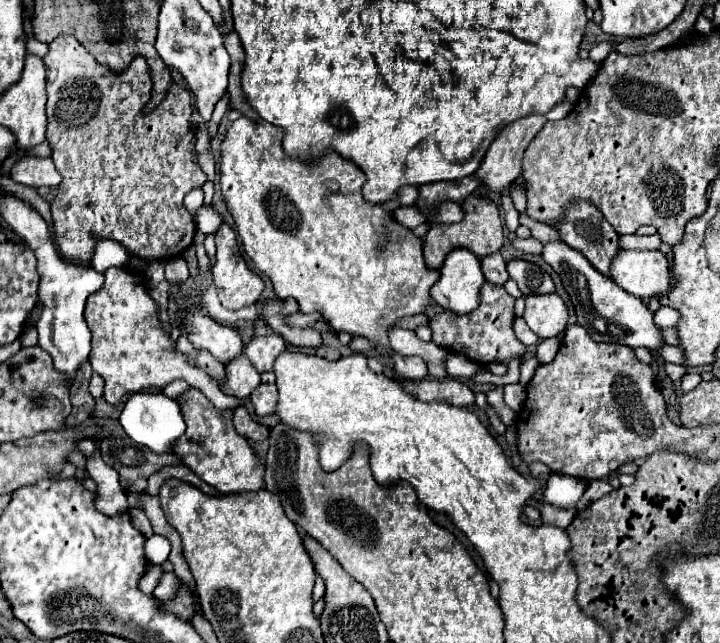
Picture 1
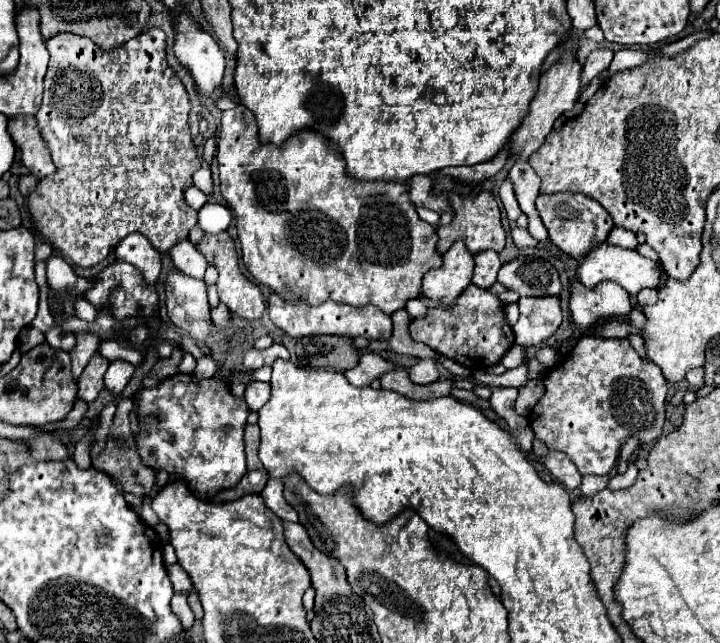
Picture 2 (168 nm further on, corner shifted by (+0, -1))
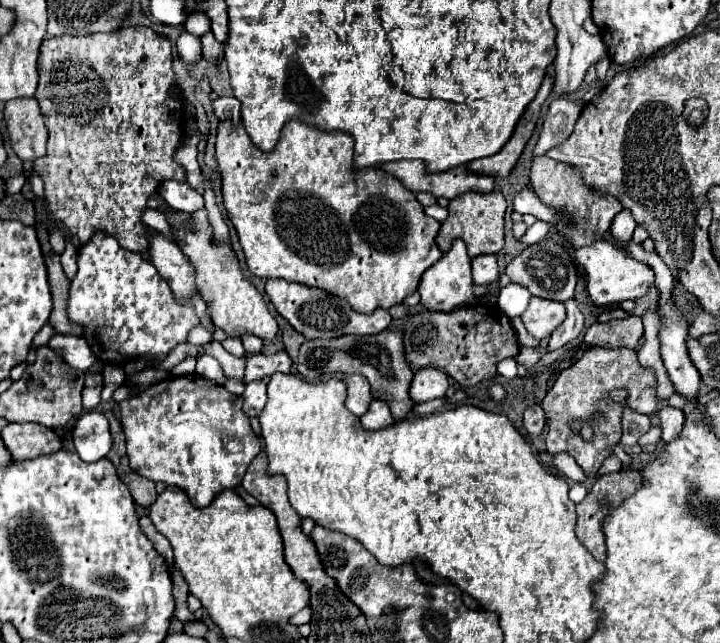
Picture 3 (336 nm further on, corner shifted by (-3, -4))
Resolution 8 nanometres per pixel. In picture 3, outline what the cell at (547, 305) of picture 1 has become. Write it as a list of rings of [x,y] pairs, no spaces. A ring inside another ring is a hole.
[[[531,298],[527,310],[521,314],[521,322],[531,336],[545,340],[565,320],[565,306],[543,298]]]

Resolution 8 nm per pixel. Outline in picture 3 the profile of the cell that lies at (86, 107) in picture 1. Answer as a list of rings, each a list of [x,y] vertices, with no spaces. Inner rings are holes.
[[[121,26],[115,32],[105,32],[105,34],[89,34],[89,36],[45,36],[41,42],[39,50],[39,86],[35,92],[35,98],[41,106],[41,114],[45,118],[45,126],[49,130],[49,140],[47,140],[47,152],[43,158],[35,162],[35,172],[41,176],[45,184],[45,224],[59,226],[67,236],[77,238],[81,244],[85,244],[97,230],[103,230],[109,236],[115,236],[119,244],[131,252],[147,252],[149,248],[149,228],[141,224],[141,212],[147,210],[147,198],[157,192],[159,184],[165,180],[179,180],[185,182],[185,170],[173,160],[175,148],[181,142],[183,134],[183,124],[179,114],[183,112],[183,96],[177,88],[175,74],[171,70],[171,42],[159,34],[155,34],[147,26]]]

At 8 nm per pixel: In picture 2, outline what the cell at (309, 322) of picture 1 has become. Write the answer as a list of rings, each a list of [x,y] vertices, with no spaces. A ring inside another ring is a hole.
[[[272,293],[268,299],[268,315],[276,327],[280,327],[290,337],[314,337],[314,335],[346,335],[346,337],[366,337],[366,339],[380,339],[388,341],[392,337],[392,319],[390,315],[382,313],[380,309],[368,305],[368,307],[350,307],[340,305],[334,301],[326,301],[316,307],[308,305],[292,305],[284,301],[280,295]]]

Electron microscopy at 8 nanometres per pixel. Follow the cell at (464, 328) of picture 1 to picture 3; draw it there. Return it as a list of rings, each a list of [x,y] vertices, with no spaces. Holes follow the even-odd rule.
[[[467,306],[445,314],[421,310],[407,316],[403,344],[405,360],[411,368],[439,368],[463,388],[495,378],[497,364],[519,354],[519,342],[509,318],[499,308],[487,306]]]

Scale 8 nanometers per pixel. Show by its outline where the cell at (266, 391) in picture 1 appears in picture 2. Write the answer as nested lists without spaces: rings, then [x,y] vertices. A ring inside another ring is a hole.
[[[254,381],[254,383],[250,383],[250,385],[246,387],[244,399],[246,399],[250,411],[260,411],[262,405],[266,405],[268,397],[270,397],[270,385],[268,385],[268,383]]]

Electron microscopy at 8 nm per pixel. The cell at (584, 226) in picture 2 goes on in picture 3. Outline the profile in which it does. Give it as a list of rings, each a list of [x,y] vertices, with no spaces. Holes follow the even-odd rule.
[[[545,154],[533,158],[531,186],[535,192],[539,192],[537,196],[545,204],[553,208],[563,208],[563,212],[573,220],[569,230],[563,232],[559,230],[559,234],[563,234],[575,248],[595,242],[601,232],[609,230],[615,214],[621,210],[621,204],[619,200],[615,200],[615,196],[605,196],[603,192],[595,192],[595,188],[583,184],[581,172],[577,168],[571,168],[571,164],[563,164],[559,160],[551,160]]]

